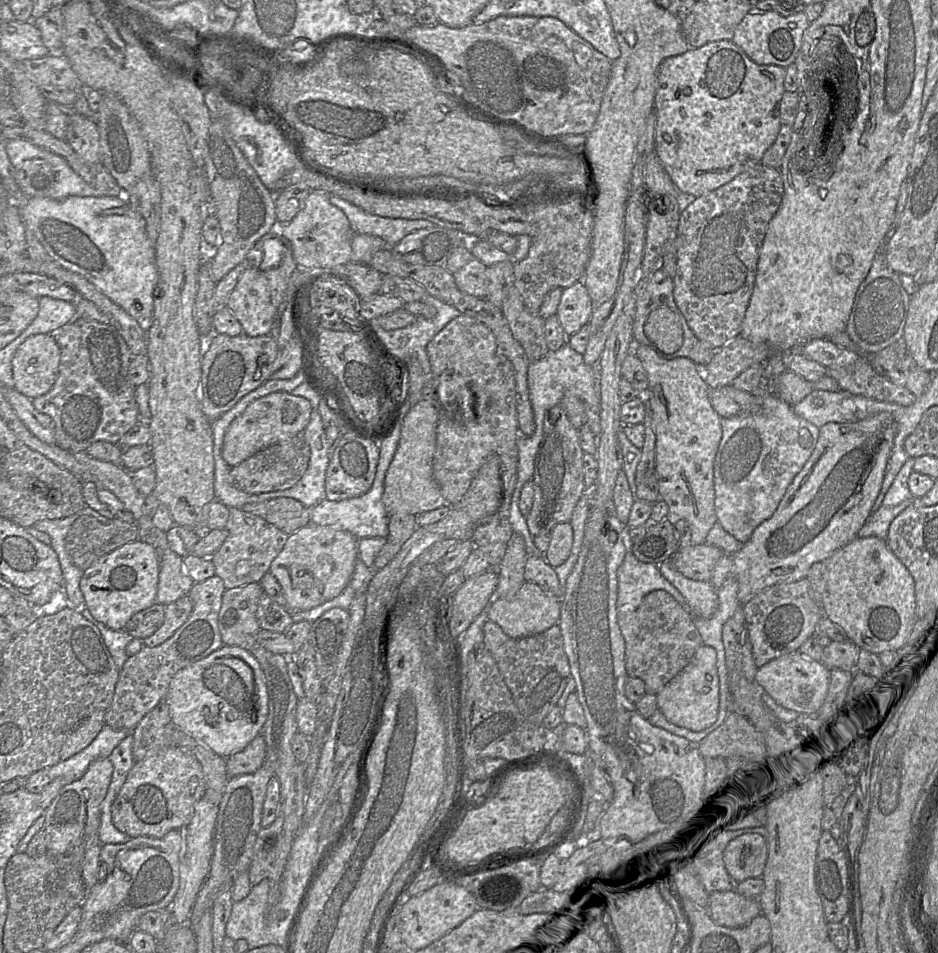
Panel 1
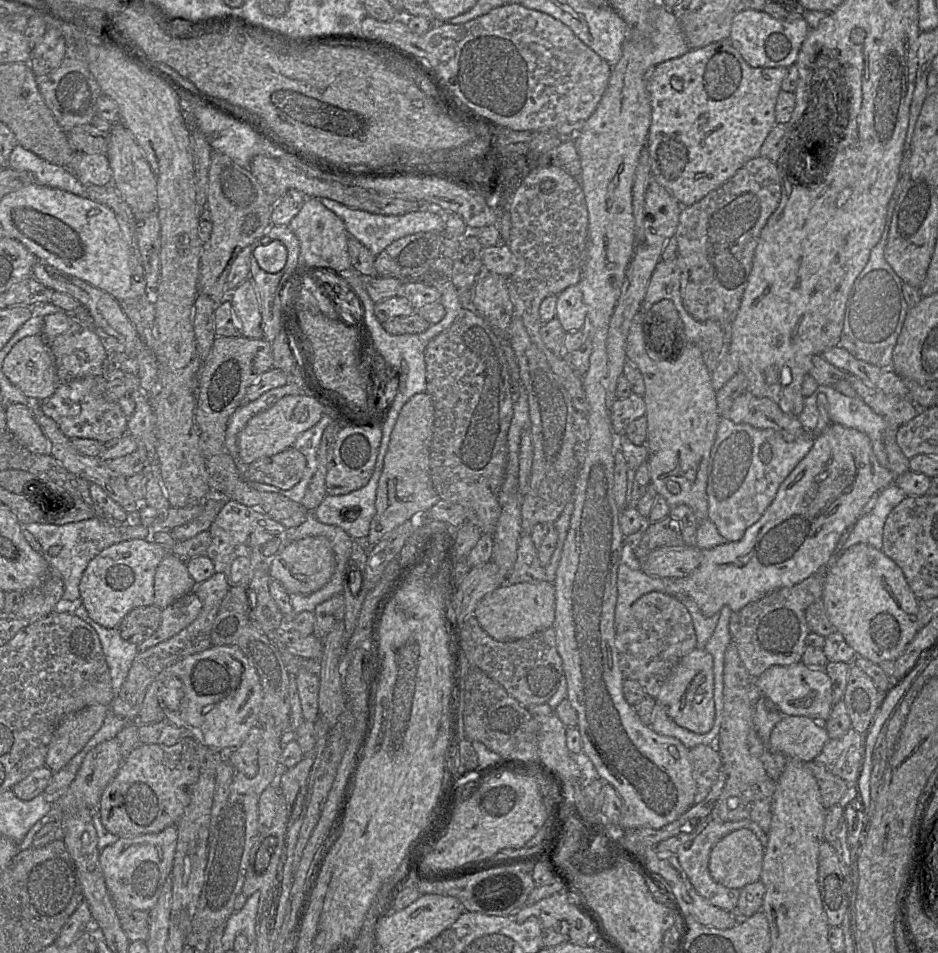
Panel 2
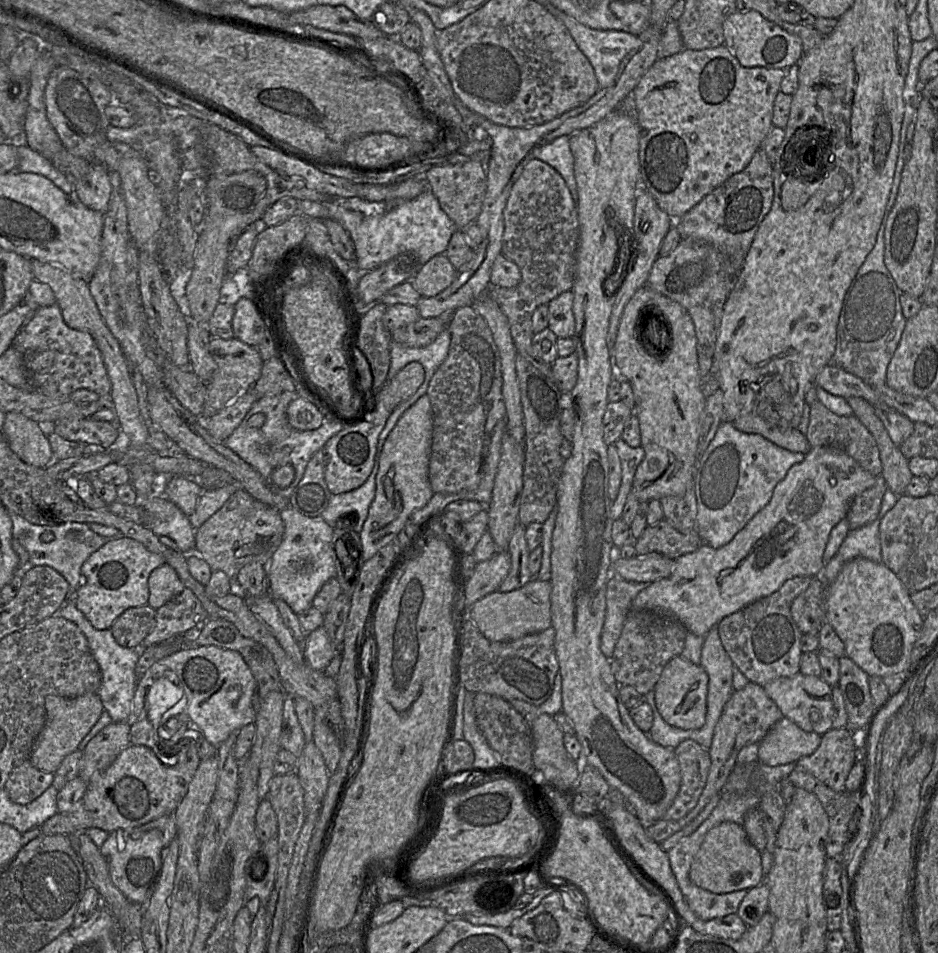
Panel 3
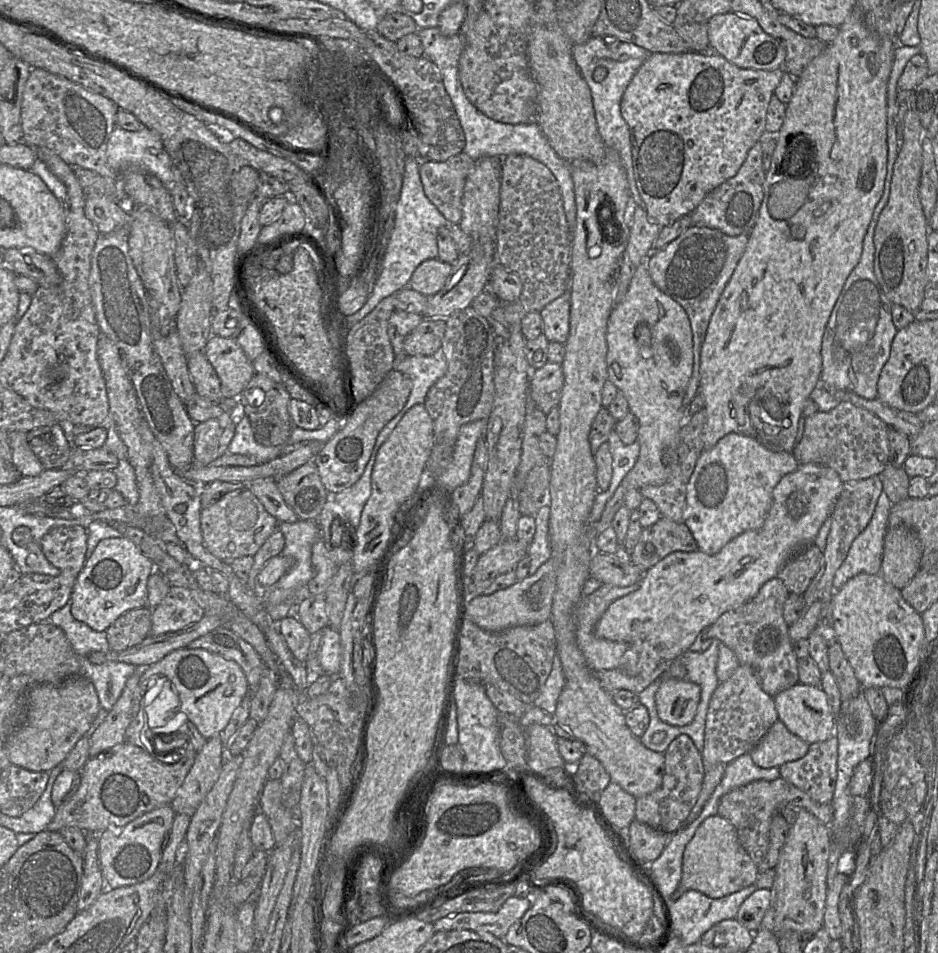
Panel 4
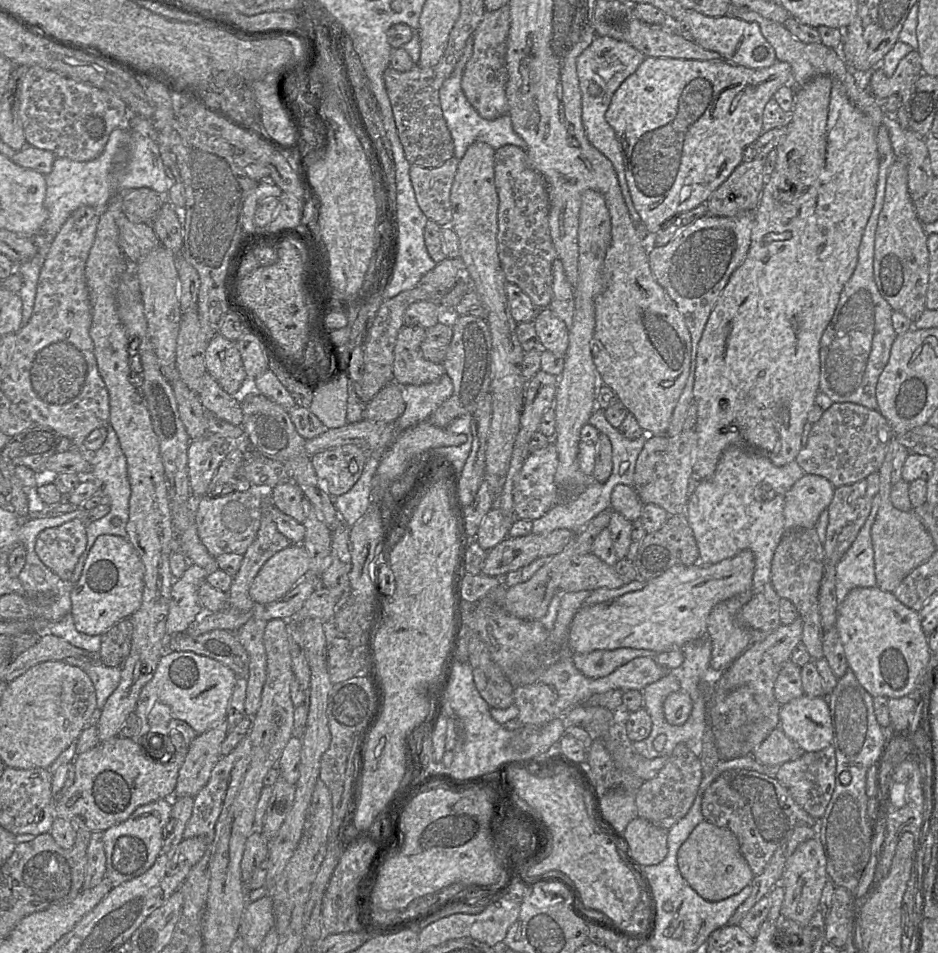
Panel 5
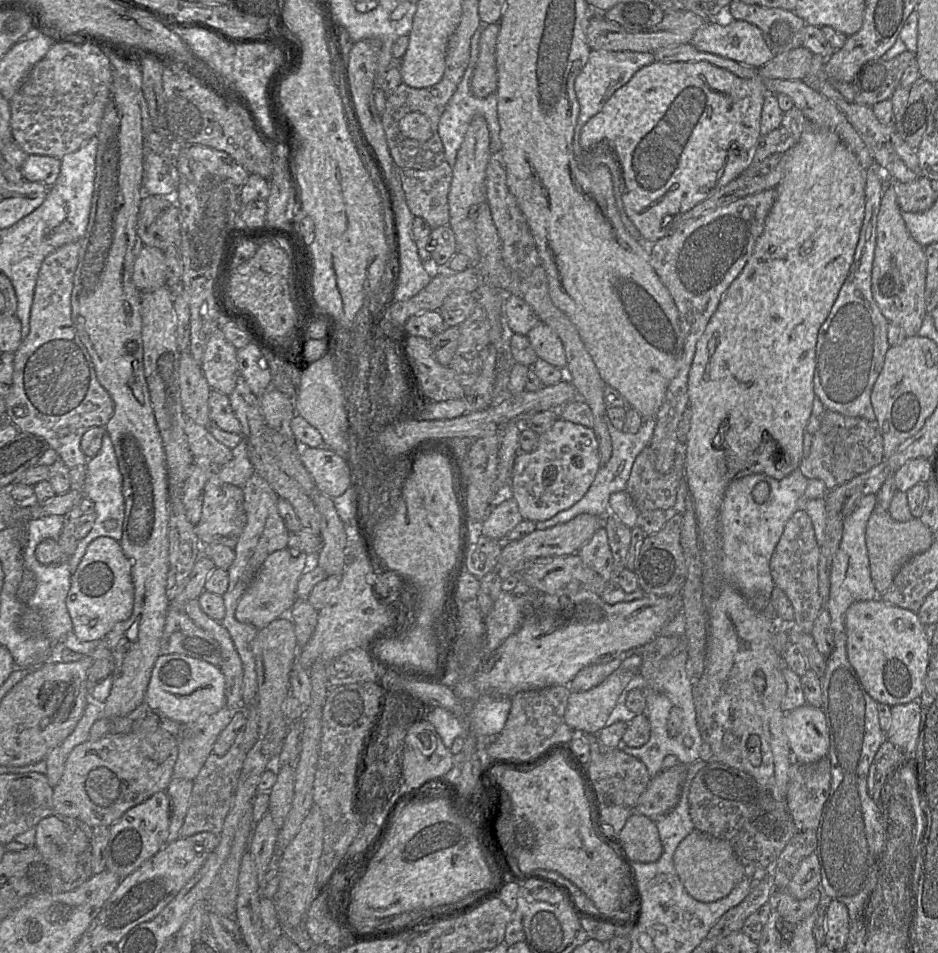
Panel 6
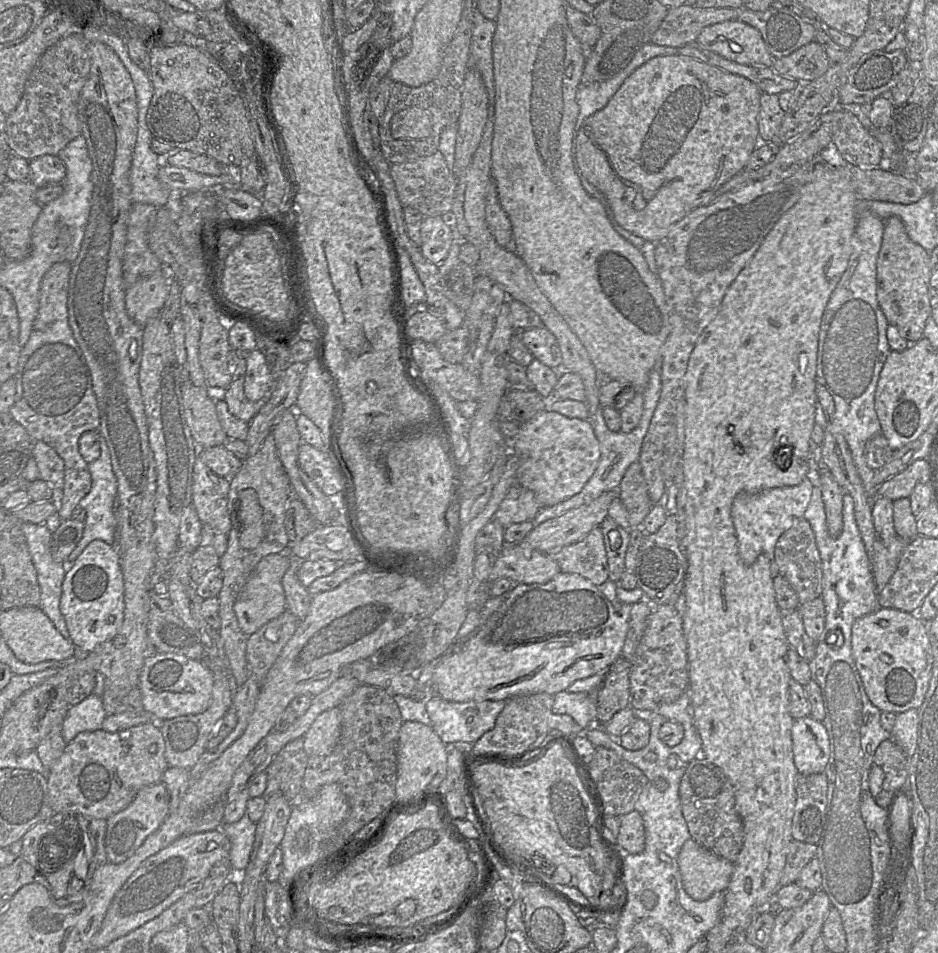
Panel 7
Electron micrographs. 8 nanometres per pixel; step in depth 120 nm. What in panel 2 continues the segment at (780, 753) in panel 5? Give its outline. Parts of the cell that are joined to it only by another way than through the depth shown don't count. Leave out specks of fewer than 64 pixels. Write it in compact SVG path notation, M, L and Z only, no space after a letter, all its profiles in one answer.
M784 716L772 729L767 748L807 763L813 762L829 739L825 725L805 716Z

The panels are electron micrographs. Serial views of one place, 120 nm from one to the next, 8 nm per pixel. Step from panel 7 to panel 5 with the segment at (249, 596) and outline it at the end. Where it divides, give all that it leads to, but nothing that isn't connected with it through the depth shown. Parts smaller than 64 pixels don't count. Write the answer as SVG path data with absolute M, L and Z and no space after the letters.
M291 544L269 558L254 578L249 594L255 603L282 598L308 576L310 557L303 544Z

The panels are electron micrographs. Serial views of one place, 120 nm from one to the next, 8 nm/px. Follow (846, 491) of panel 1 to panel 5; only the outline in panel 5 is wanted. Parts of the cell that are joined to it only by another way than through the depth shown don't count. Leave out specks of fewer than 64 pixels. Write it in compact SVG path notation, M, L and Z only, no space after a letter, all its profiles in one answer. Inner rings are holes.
M805 473L785 495L786 532L815 528L821 512L828 509L834 490L835 487L826 478ZM750 550L713 565L700 563L691 566L675 565L662 575L645 583L642 590L590 606L582 606L574 615L566 648L571 653L590 653L595 650L634 648L663 653L681 647L706 635L706 622L712 608L719 602L750 590L754 571L754 556Z

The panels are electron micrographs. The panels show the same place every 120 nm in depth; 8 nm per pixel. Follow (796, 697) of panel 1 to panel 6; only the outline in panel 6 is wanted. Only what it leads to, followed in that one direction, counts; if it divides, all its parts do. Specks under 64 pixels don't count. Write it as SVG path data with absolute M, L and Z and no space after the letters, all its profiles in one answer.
M805 703L786 712L783 729L795 761L814 763L828 755L830 736L820 707Z

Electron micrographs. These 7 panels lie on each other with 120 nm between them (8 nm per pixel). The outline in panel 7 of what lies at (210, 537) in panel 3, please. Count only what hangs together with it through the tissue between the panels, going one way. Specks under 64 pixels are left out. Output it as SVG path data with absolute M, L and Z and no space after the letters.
M196 457L192 471L192 505L201 522L228 534L232 522L228 511L230 479L215 474Z

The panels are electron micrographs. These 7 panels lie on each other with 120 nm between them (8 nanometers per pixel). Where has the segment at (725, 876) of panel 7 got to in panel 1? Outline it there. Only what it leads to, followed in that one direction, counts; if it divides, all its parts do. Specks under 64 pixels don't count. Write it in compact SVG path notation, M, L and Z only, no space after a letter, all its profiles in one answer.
M743 834L730 841L724 848L723 861L729 876L740 883L749 878L760 878L767 861L767 842L759 834Z

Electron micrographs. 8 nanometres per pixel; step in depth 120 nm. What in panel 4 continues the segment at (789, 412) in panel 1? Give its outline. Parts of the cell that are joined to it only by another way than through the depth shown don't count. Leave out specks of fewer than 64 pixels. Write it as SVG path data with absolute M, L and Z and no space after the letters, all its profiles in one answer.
M735 432L729 433L722 437L711 449L704 450L697 460L695 469L687 485L686 508L684 511L683 520L684 524L689 528L694 539L696 540L697 550L708 555L714 555L718 553L729 541L731 541L741 533L747 530L761 528L772 505L773 489L786 474L796 471L799 466L799 462L791 452L773 451L772 449L769 449L766 445L764 445L756 437Z

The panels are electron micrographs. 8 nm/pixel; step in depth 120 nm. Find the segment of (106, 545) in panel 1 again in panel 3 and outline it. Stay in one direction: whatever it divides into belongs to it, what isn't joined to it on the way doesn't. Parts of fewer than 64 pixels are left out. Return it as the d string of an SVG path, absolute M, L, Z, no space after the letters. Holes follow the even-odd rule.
M8 511L12 520L12 535L19 543L27 550L29 554L29 565L47 565L55 569L66 578L69 583L69 592L67 600L75 596L75 592L82 583L82 566L85 561L96 550L102 547L110 540L122 537L122 534L113 537L103 537L92 531L87 523L83 522L55 522L47 525L35 525L28 522L22 516ZM50 531L54 534L54 540L45 543L41 540L41 535ZM85 538L88 538L88 544L85 543Z

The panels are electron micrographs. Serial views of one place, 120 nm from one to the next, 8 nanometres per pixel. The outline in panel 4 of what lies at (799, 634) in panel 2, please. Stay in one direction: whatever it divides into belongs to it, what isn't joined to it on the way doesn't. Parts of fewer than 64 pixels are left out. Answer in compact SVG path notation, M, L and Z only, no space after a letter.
M774 577L765 582L752 599L724 612L709 627L711 638L729 647L739 664L751 667L763 691L773 698L799 682L798 658L788 634L789 625L783 618L783 605L789 595L783 581Z

